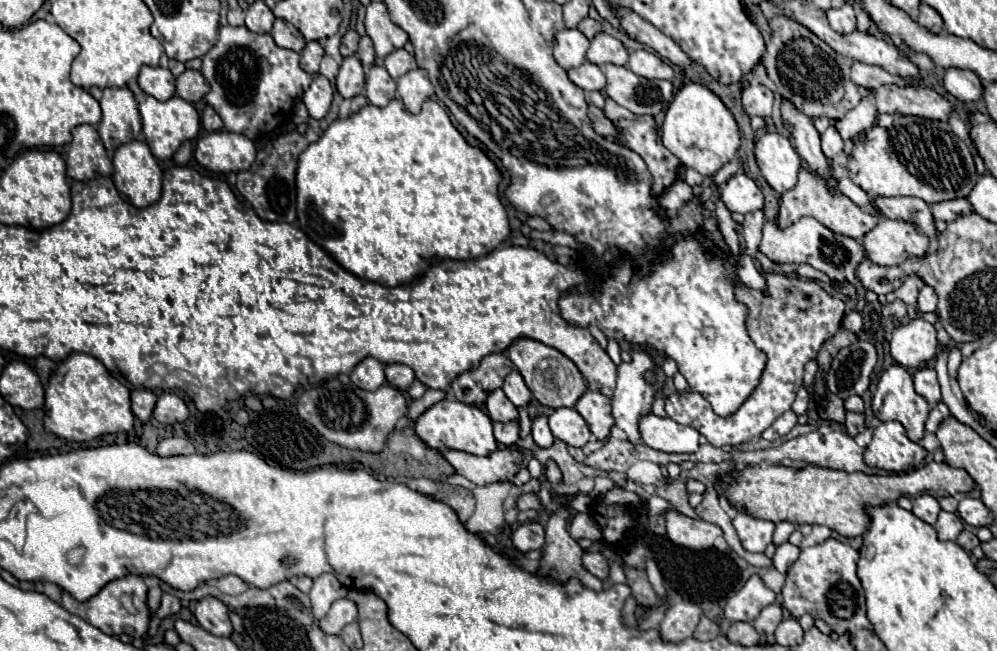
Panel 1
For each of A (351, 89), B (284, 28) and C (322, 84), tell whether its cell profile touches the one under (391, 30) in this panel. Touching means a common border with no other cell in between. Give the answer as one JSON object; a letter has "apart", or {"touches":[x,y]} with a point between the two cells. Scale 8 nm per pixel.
{"A":"apart","B":"apart","C":"apart"}

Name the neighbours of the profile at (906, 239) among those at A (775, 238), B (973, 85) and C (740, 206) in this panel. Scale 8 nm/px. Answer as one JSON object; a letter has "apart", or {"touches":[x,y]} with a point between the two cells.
{"A":{"touches":[863,249]},"B":"apart","C":"apart"}

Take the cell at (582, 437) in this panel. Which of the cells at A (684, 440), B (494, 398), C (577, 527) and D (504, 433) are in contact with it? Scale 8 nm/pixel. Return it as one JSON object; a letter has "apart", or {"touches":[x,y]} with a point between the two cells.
{"A":"apart","B":"apart","C":"apart","D":"apart"}

